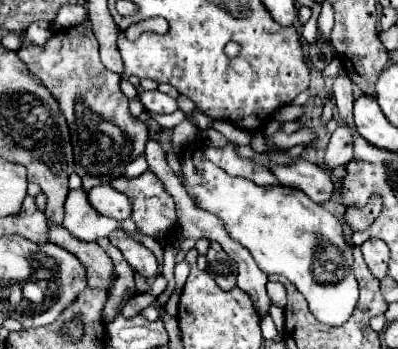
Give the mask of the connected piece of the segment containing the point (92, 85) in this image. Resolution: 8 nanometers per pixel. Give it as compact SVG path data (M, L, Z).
M90 20L54 34L44 46L26 46L18 50L18 56L60 102L60 110L66 116L72 134L76 172L86 190L94 188L98 182L110 182L122 174L122 168L128 162L144 152L148 128L142 120L130 114L128 98L120 92L122 78L104 68L100 62L98 40L92 32Z

